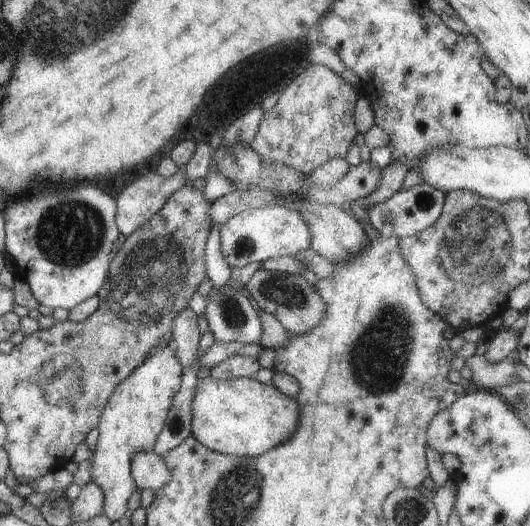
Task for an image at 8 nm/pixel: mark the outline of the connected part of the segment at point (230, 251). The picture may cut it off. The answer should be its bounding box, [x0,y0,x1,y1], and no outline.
[220,204,312,267]

